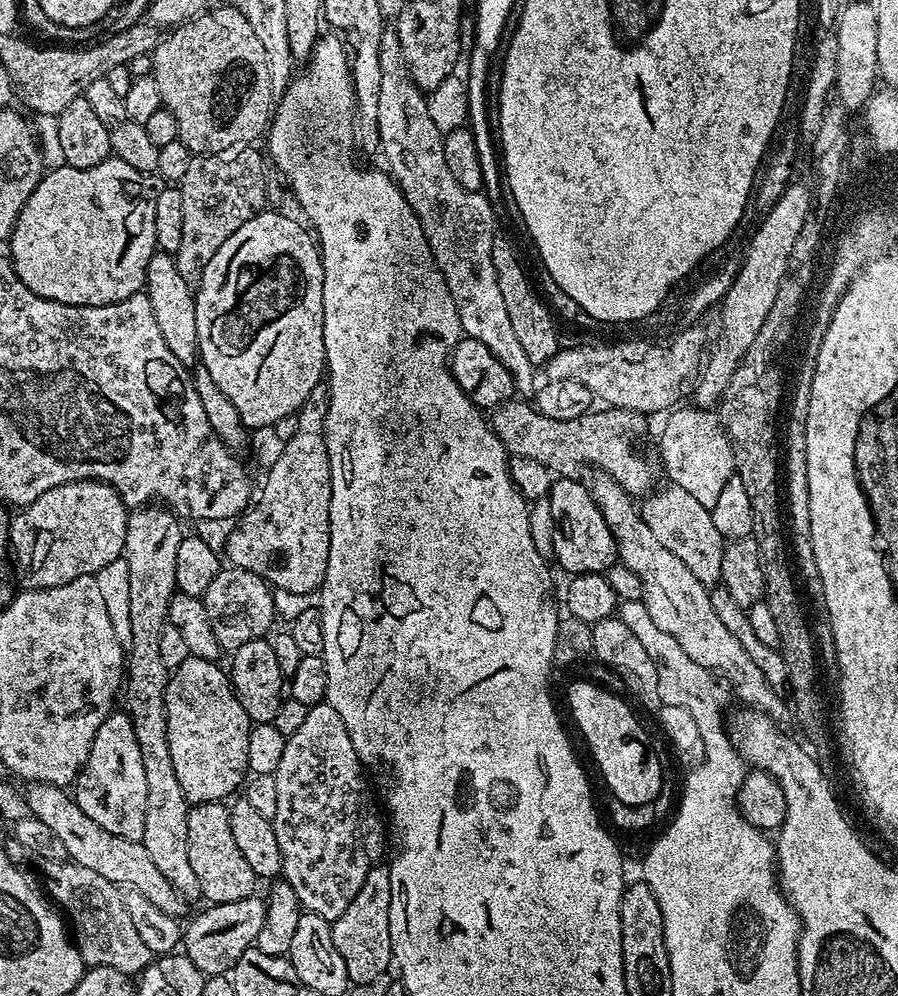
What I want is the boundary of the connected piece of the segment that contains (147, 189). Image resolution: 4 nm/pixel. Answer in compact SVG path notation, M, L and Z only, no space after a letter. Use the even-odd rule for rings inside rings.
M115 158L89 168L59 167L41 176L7 241L18 278L34 294L74 306L106 306L130 298L143 289L148 263L158 251L154 238L154 188L144 181L145 173Z

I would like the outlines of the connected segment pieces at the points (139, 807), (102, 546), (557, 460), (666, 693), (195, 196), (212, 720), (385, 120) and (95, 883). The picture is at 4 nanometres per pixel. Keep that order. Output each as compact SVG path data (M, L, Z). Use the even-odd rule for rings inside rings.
M113 710L106 722L98 726L90 754L76 778L74 799L102 830L110 830L118 838L142 841L142 830L146 830L146 774L127 712Z
M101 480L66 482L46 490L42 498L19 509L10 522L8 543L19 583L28 590L53 588L66 586L74 578L95 576L102 566L123 557L129 515L118 490Z
M513 398L491 409L490 423L509 457L534 458L534 462L542 462L542 466L560 478L579 477L584 464L593 464L593 469L610 474L629 496L640 498L651 493L652 464L636 449L636 435L643 430L645 417L626 409L609 406L600 409L601 412L593 410L578 418L559 420L546 418L527 399Z
M643 600L619 601L618 619L626 622L626 626L630 626L631 632L642 641L642 646L646 646L650 658L654 658L654 662L658 666L658 694L661 705L667 706L670 702L688 702L692 706L696 702L722 704L718 691L712 685L713 673L698 666L698 662L694 662L694 658L690 658L686 654L686 650L682 650L682 646L678 646L678 642L674 642L674 638L670 638L670 634L666 634L662 630L658 630L658 626L654 626Z
M241 146L223 154L196 154L178 181L182 194L182 246L174 254L176 265L187 284L199 285L210 258L218 246L259 212L265 211L268 184L264 181L265 155L256 146Z
M189 655L188 660L182 662L182 666L178 666L168 677L166 718L170 758L174 758L174 771L178 773L182 794L186 794L189 805L227 801L233 795L231 792L235 788L237 791L249 775L246 742L250 738L253 723L248 719L246 710L242 710L242 702L238 702L234 694L229 673L225 669L223 672L220 666L219 663Z
M385 30L382 34L378 62L382 62L382 87L378 90L378 128L380 148L388 163L387 171L402 190L406 202L410 202L426 234L434 262L440 267L442 278L446 278L450 298L454 298L461 333L478 338L478 342L482 342L482 346L486 346L486 350L490 350L490 354L494 354L494 358L506 366L515 391L521 397L531 397L538 387L537 369L530 358L526 358L518 337L514 335L514 326L506 311L506 302L498 286L498 274L494 270L492 237L497 231L496 212L491 202L484 197L483 191L471 192L458 186L454 174L450 174L444 153L444 133L434 126L430 118L425 93L408 75L395 30Z
M43 860L40 867L41 873L44 872L46 886L50 892L49 897L63 910L63 913L72 918L70 926L76 948L79 950L85 967L110 968L121 970L129 976L139 975L145 967L151 965L154 954L146 946L146 942L139 937L134 927L133 919L126 911L124 895L119 885L103 878L102 874L97 874L94 870L84 866L78 866L69 860Z

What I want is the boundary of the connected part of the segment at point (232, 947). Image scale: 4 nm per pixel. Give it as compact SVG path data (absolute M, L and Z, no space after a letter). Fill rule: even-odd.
M253 894L237 902L209 905L189 925L185 925L182 950L205 977L227 973L241 954L253 947L259 930L265 924L266 902L263 897L258 897Z

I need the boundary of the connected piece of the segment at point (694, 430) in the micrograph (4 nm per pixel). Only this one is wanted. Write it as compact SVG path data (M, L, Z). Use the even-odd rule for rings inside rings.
M702 406L673 409L660 432L660 456L667 479L686 494L691 494L702 506L712 509L726 482L735 475L733 450L719 415Z

